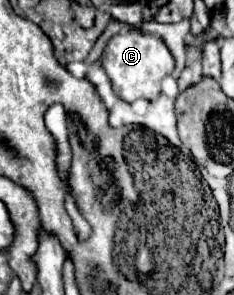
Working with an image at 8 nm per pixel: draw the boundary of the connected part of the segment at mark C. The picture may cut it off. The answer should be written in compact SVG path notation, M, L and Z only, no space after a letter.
M135 29L111 37L111 41L103 51L101 63L111 81L113 93L127 103L133 103L135 99L159 97L163 77L171 75L175 69L175 61L167 45L157 35L141 35Z

